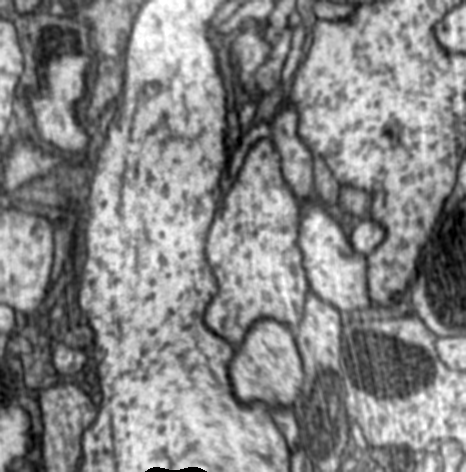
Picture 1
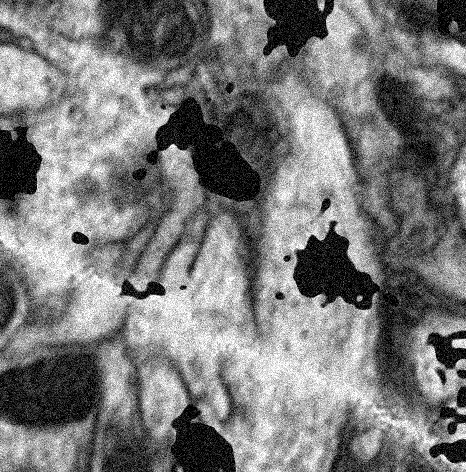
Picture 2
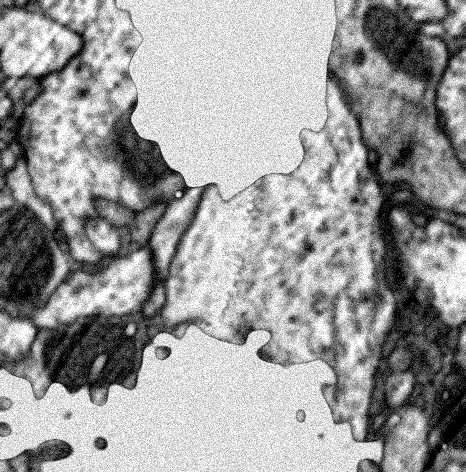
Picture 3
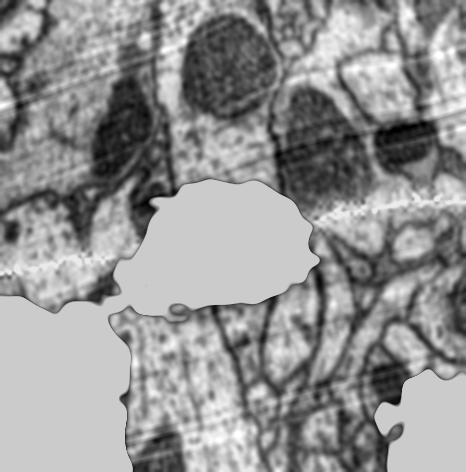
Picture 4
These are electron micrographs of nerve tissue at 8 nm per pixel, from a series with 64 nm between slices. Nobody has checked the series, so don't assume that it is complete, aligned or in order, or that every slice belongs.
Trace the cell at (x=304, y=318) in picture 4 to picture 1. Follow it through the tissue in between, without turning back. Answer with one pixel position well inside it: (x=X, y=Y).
(x=272, y=368)

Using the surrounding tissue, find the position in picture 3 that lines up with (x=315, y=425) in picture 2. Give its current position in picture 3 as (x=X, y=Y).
(x=348, y=364)

